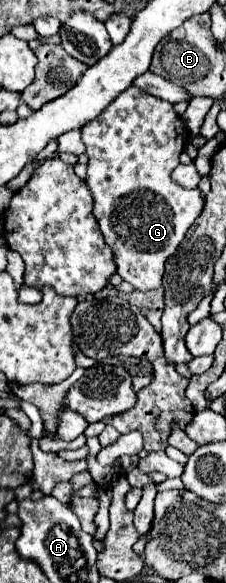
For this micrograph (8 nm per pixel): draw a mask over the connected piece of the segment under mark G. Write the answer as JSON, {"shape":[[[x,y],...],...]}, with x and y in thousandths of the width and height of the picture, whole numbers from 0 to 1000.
{"shape":[[[562,149],[358,228],[394,269],[376,314],[412,338],[412,372],[500,427],[518,472],[606,499],[712,492],[730,448],[898,358],[889,328],[819,324],[757,304],[836,238],[819,211],[757,177]]]}

